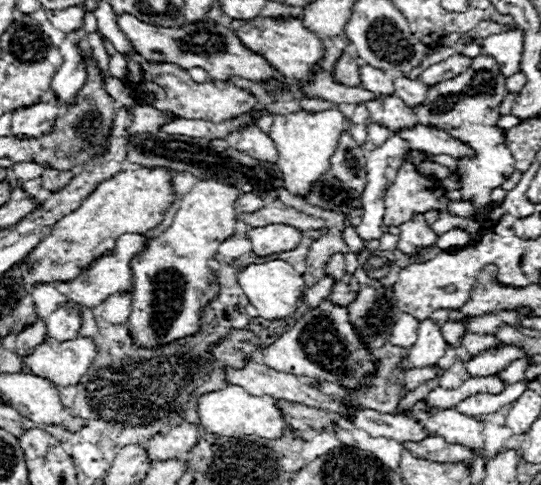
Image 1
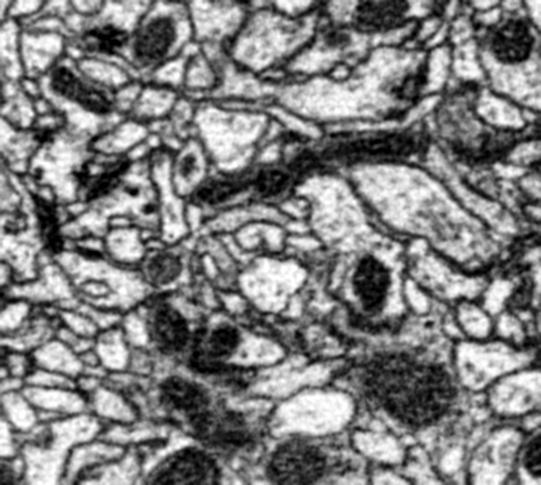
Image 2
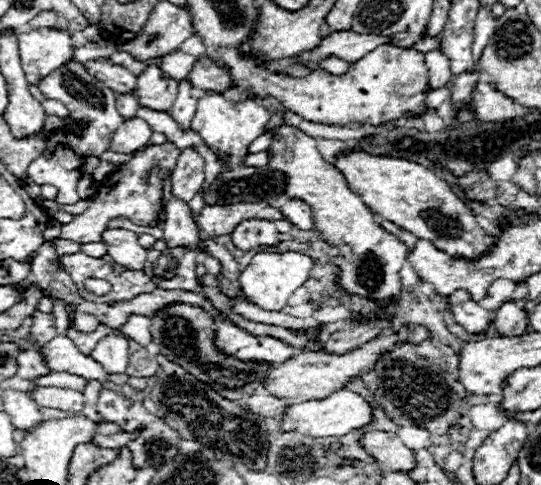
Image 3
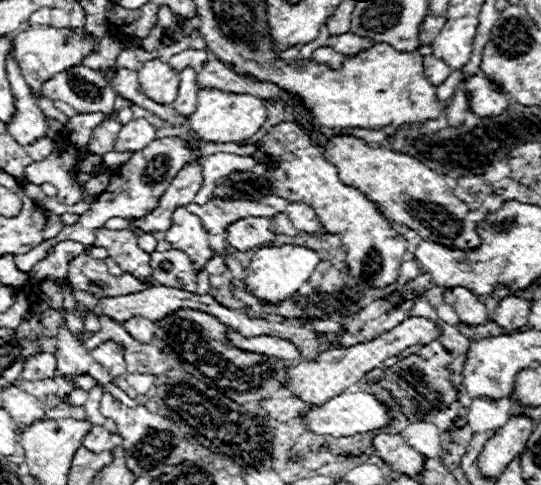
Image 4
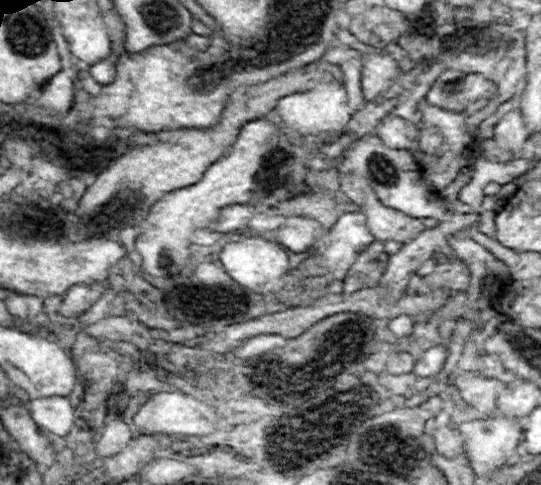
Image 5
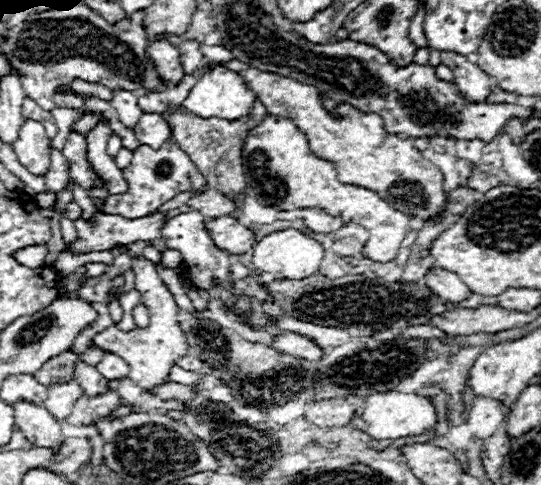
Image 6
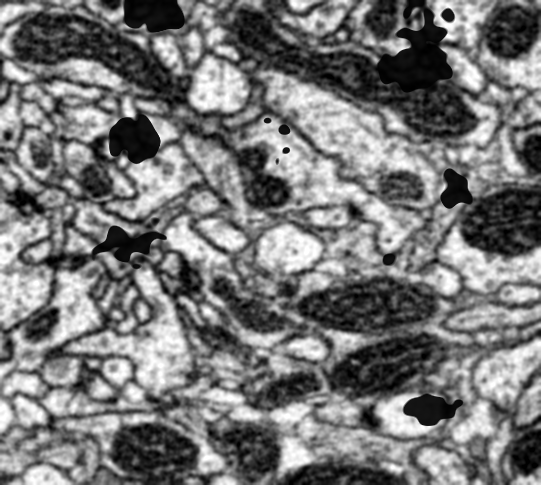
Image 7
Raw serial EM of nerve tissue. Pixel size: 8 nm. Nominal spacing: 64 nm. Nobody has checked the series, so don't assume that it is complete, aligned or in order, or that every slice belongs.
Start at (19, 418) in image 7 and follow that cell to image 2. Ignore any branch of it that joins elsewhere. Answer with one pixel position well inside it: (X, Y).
(46, 464)

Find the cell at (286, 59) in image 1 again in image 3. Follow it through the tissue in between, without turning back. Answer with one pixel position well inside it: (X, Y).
(280, 34)

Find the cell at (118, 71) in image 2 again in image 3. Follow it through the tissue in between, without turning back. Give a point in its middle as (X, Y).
(123, 82)

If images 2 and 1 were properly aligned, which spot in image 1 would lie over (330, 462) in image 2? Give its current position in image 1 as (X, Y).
(210, 462)

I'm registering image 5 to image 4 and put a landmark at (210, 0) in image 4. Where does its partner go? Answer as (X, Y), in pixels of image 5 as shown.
(330, 0)

